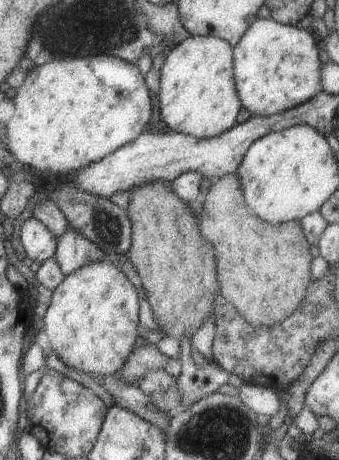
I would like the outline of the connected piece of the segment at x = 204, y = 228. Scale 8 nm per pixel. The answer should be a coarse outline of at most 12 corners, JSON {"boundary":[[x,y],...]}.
{"boundary":[[222,175],[197,218],[219,297],[253,326],[312,281],[300,220],[270,224]]}

